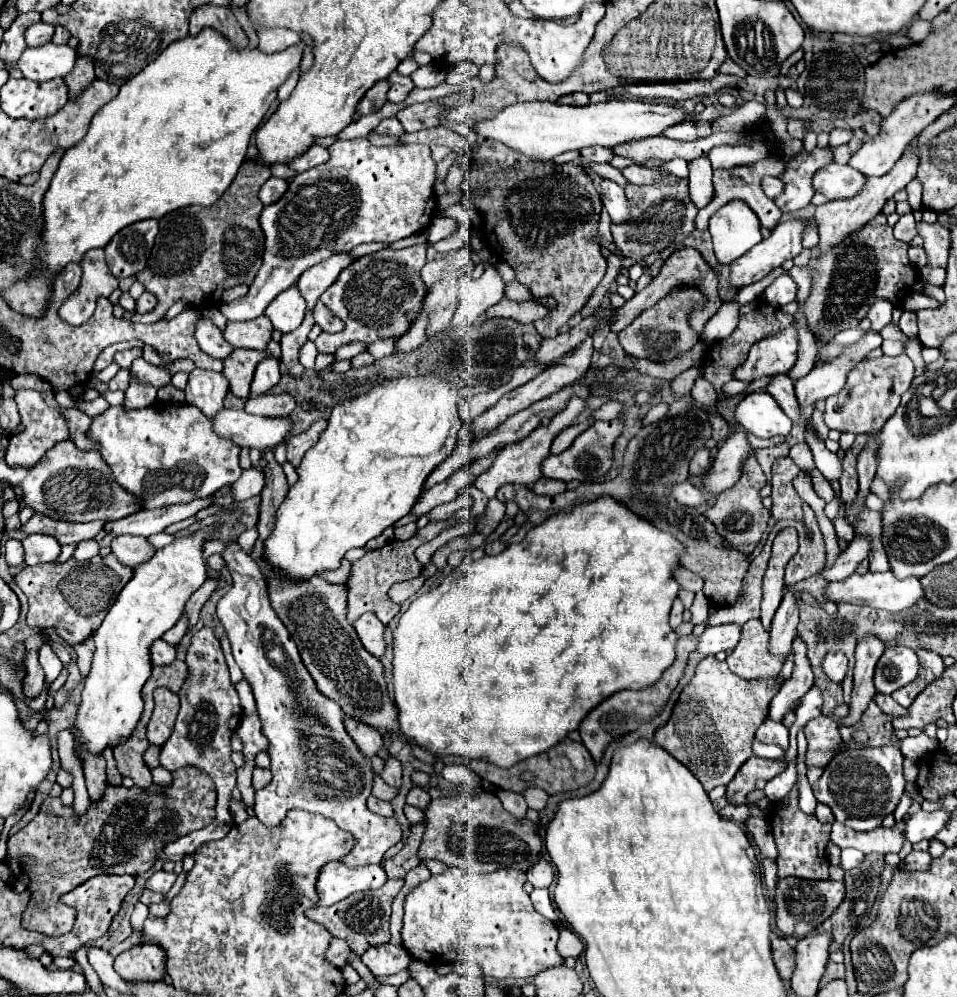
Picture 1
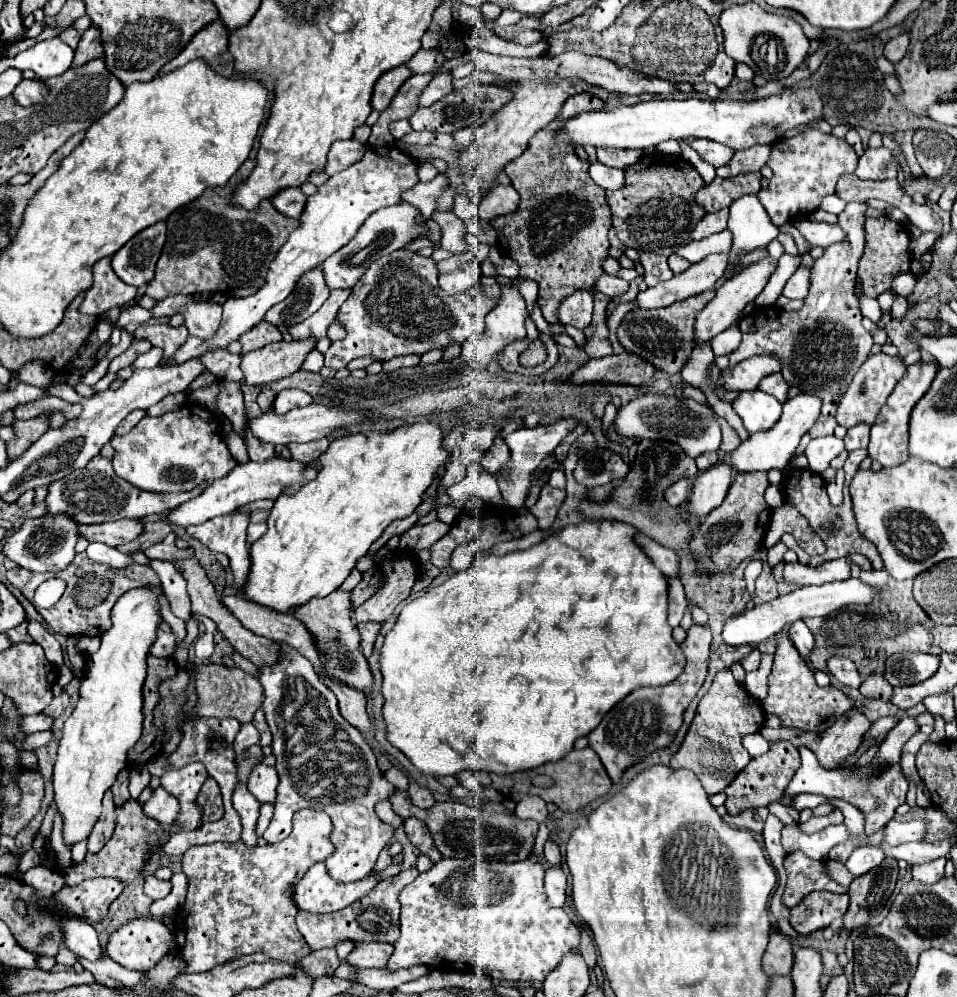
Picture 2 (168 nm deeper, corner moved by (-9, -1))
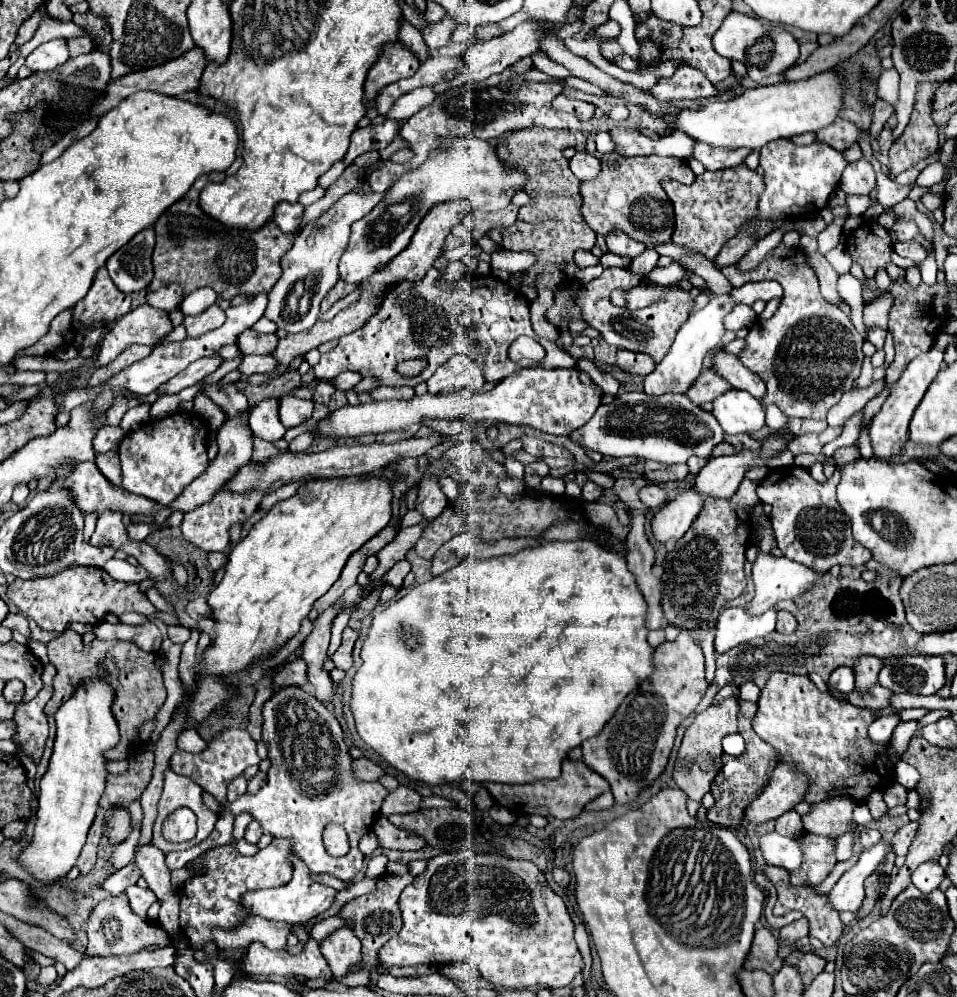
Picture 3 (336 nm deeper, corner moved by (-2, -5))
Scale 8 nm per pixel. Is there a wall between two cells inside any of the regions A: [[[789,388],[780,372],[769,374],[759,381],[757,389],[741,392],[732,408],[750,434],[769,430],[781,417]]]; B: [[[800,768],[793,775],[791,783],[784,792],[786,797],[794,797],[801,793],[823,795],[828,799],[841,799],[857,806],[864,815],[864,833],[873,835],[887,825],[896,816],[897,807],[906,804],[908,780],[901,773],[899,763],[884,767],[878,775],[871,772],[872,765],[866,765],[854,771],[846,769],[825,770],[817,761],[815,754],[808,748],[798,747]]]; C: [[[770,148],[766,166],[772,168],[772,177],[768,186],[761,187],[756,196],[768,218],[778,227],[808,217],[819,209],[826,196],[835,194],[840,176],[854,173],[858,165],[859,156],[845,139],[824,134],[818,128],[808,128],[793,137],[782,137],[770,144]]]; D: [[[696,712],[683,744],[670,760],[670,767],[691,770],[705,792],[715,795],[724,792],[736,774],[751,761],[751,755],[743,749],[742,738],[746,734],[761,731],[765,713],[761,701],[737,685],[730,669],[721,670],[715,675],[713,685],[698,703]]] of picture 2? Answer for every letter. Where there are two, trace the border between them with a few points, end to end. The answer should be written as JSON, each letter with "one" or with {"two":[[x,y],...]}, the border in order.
{"A":{"two":[[757,389],[773,395],[781,403]]},"B":"one","C":"one","D":"one"}

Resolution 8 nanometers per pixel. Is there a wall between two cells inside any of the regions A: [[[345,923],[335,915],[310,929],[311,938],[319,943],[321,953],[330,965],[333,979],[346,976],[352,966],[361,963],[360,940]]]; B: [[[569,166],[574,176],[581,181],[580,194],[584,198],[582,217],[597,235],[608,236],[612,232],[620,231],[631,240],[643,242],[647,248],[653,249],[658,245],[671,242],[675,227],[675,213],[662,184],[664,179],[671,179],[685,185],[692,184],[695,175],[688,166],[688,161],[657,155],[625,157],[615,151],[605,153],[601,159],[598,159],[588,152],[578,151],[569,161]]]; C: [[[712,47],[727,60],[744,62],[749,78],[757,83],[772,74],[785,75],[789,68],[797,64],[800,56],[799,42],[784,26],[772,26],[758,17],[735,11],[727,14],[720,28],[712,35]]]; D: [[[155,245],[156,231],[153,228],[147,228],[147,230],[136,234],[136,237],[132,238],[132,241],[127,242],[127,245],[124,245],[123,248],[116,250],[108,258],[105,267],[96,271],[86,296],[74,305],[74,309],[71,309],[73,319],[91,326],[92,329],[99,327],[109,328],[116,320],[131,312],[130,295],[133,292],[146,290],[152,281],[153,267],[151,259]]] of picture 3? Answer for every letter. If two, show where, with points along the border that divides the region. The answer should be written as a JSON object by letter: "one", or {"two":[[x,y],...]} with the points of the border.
{"A":{"two":[[345,925],[336,929],[319,944]]},"B":{"two":[[600,159],[599,176],[595,179],[581,182]]},"C":"one","D":{"two":[[105,266],[111,281],[129,295]]}}

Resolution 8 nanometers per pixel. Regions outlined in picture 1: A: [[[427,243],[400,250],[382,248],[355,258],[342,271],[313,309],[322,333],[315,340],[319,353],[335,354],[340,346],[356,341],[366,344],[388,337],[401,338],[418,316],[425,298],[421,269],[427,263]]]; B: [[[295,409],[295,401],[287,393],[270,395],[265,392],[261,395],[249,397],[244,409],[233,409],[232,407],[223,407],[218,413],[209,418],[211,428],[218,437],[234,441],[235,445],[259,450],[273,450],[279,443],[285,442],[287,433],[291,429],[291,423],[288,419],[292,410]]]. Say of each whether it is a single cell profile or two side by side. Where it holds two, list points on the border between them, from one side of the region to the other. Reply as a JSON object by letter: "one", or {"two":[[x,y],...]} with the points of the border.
{"A":{"two":[[318,300],[342,322],[342,327],[338,331],[323,332]]},"B":{"two":[[243,410],[261,416],[287,417]]}}

